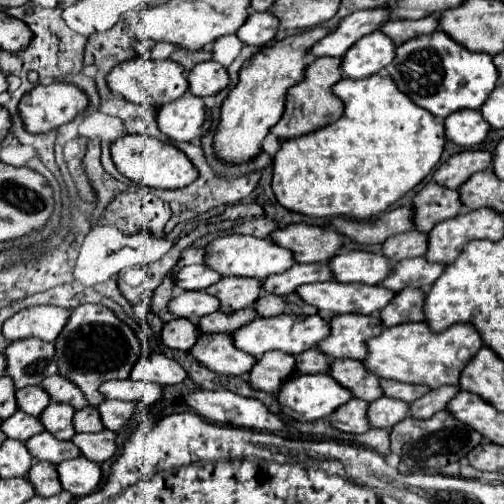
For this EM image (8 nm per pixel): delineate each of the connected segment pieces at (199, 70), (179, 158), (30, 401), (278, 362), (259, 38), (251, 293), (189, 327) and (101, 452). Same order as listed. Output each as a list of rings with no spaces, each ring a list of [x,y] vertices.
[[[209,60],[209,62],[199,62],[193,70],[189,70],[187,82],[191,94],[205,98],[221,92],[229,84],[229,76],[225,66]]]
[[[127,134],[123,138],[117,138],[111,144],[111,156],[117,166],[117,170],[129,178],[135,180],[147,188],[157,188],[157,190],[175,190],[183,188],[189,182],[197,178],[195,166],[189,162],[189,158],[177,150],[173,144],[161,142],[151,136],[141,136],[141,134]]]
[[[39,386],[23,388],[17,392],[17,404],[19,404],[19,410],[23,410],[25,414],[39,416],[51,404],[51,396]]]
[[[278,350],[261,356],[249,374],[249,382],[257,390],[277,394],[287,378],[295,372],[295,356]]]
[[[251,12],[243,26],[237,30],[237,36],[243,44],[249,46],[265,46],[273,40],[279,28],[279,20],[269,12]]]
[[[223,276],[219,280],[219,284],[213,284],[211,288],[207,288],[207,292],[213,294],[215,298],[219,298],[223,312],[225,310],[229,312],[229,310],[253,306],[257,302],[257,298],[261,296],[261,286],[263,286],[263,282],[255,280],[255,278]]]
[[[175,318],[163,326],[163,344],[175,350],[191,350],[199,338],[199,328],[187,318]]]
[[[101,430],[97,434],[75,434],[73,442],[81,448],[83,456],[93,462],[105,462],[117,452],[117,434],[111,430]]]

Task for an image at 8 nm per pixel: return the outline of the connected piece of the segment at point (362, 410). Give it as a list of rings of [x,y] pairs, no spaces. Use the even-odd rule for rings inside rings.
[[[353,398],[347,404],[339,406],[337,412],[333,412],[329,416],[329,422],[335,428],[343,430],[343,432],[363,434],[363,432],[367,432],[371,428],[369,418],[367,418],[367,408],[369,408],[369,402],[359,400],[359,398]]]

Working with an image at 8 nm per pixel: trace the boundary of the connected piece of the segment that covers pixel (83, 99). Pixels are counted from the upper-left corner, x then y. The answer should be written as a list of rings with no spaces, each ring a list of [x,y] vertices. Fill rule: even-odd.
[[[73,84],[37,86],[19,102],[19,116],[31,134],[57,130],[71,122],[87,106],[87,96]]]

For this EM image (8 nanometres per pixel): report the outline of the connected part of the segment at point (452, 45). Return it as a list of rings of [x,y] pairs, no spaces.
[[[435,30],[427,36],[417,36],[395,48],[395,58],[385,68],[397,88],[411,100],[429,110],[439,120],[463,108],[481,108],[497,84],[497,68],[489,54],[479,54],[463,48],[445,32]]]

